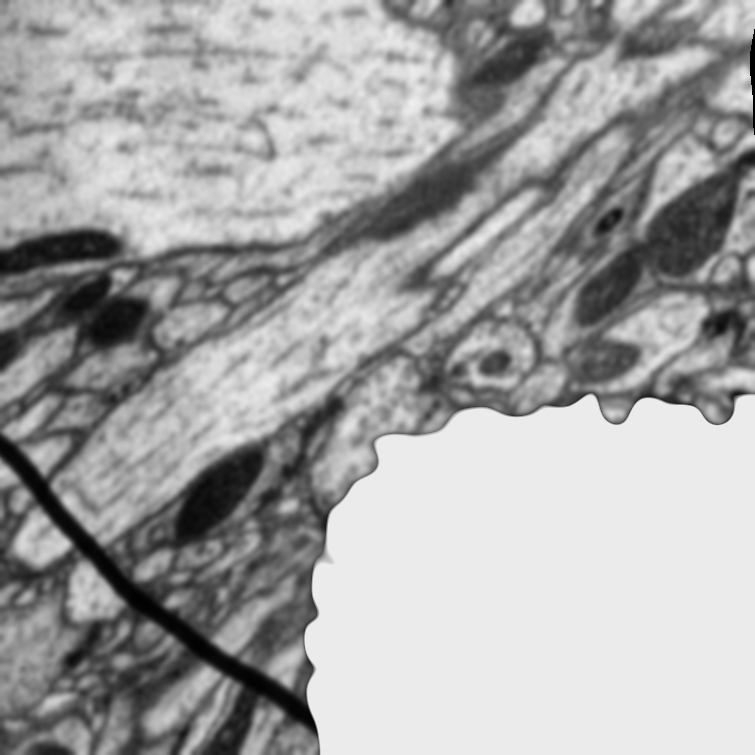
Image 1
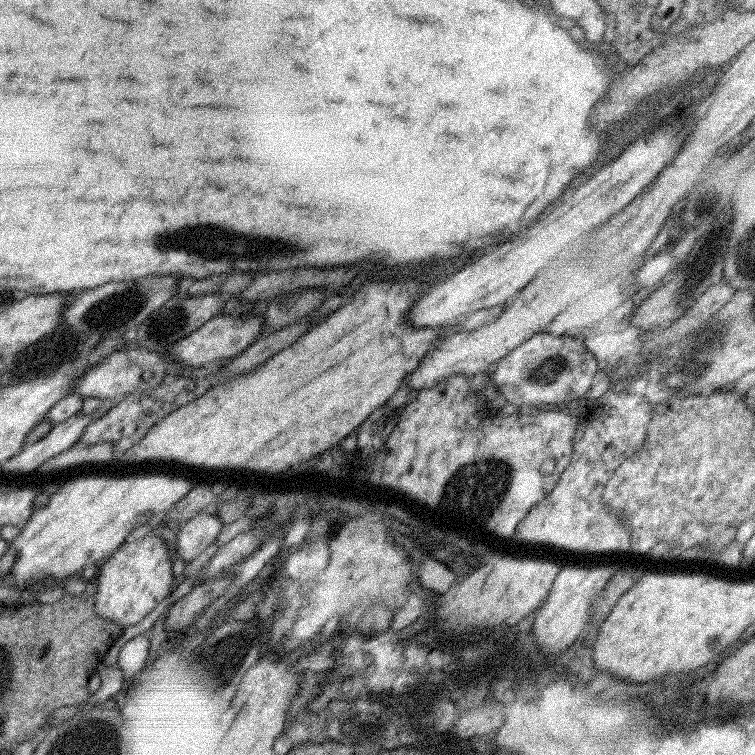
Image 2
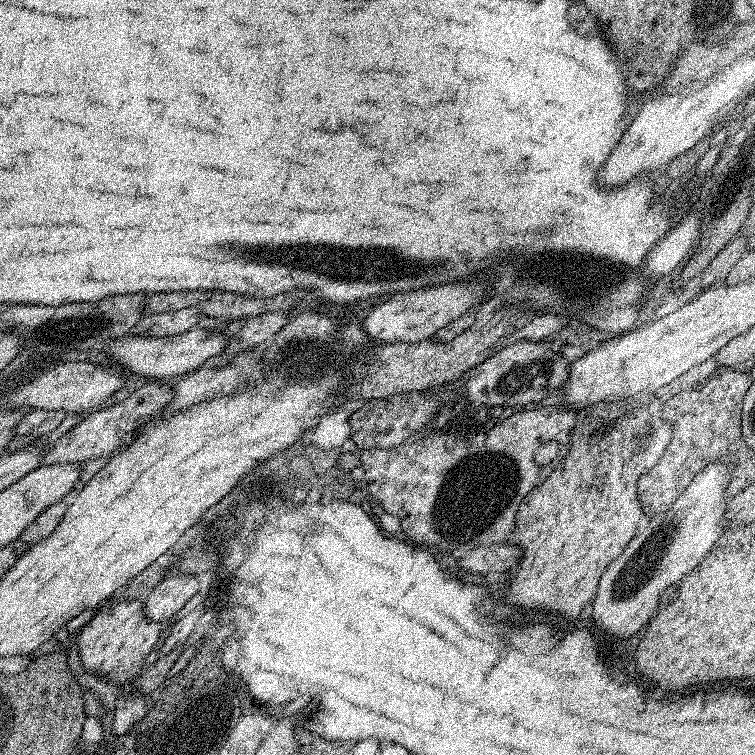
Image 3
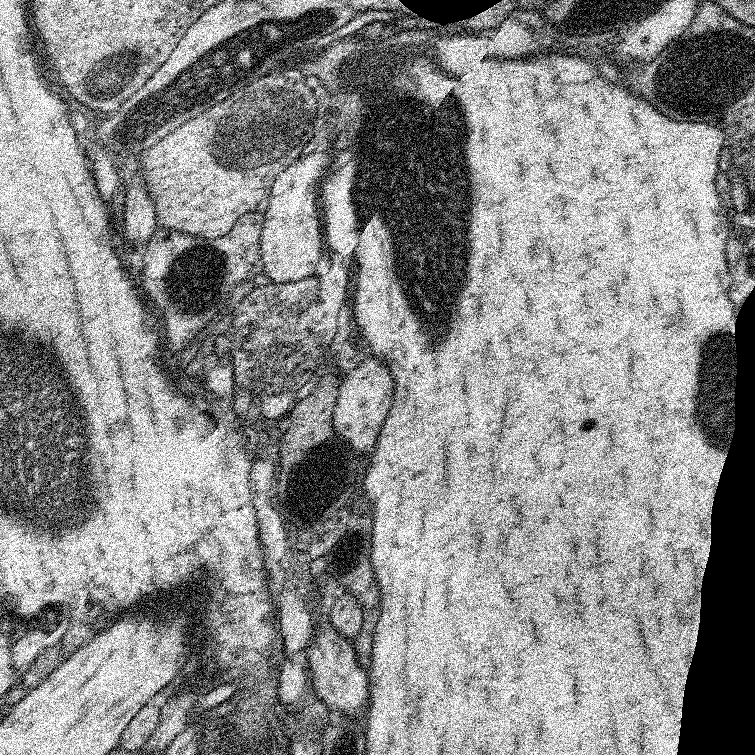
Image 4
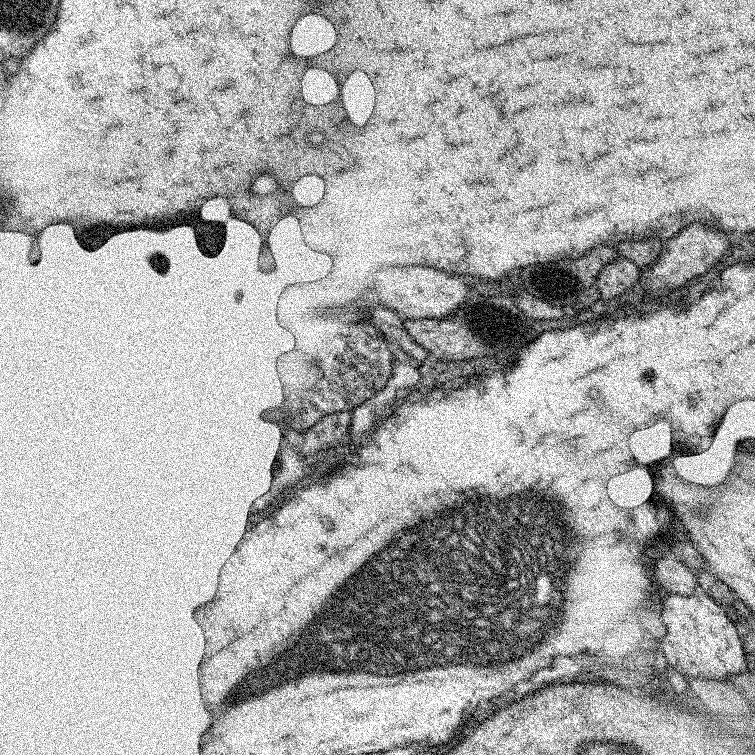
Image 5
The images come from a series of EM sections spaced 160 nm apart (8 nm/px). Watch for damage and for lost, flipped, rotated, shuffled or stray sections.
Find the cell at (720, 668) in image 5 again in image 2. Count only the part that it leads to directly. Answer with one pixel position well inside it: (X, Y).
(128, 586)

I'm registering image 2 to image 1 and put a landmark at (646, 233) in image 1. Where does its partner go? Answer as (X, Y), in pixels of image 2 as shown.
(708, 248)

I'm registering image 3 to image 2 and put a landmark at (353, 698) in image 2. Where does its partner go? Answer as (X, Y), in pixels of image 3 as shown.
(385, 722)

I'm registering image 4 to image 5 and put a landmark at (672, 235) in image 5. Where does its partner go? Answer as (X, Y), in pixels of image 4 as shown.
(379, 689)

